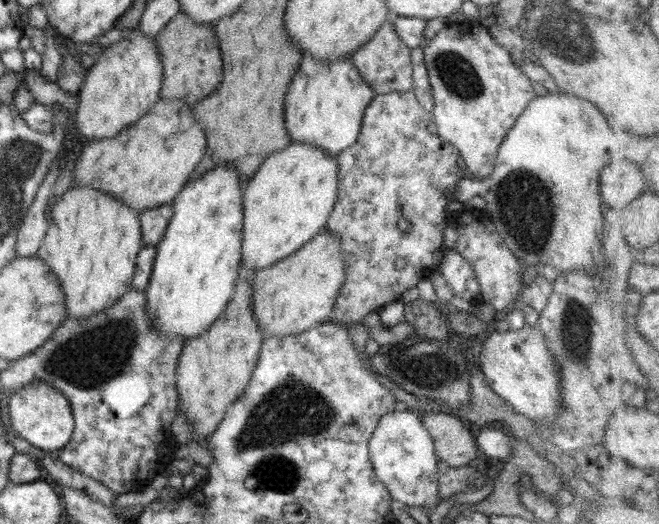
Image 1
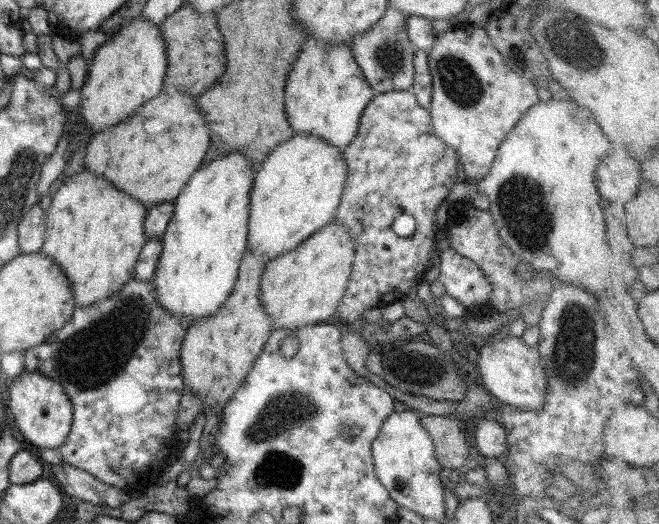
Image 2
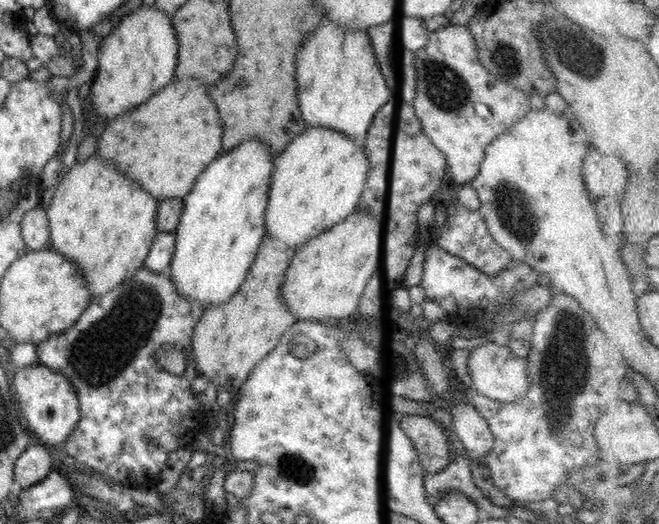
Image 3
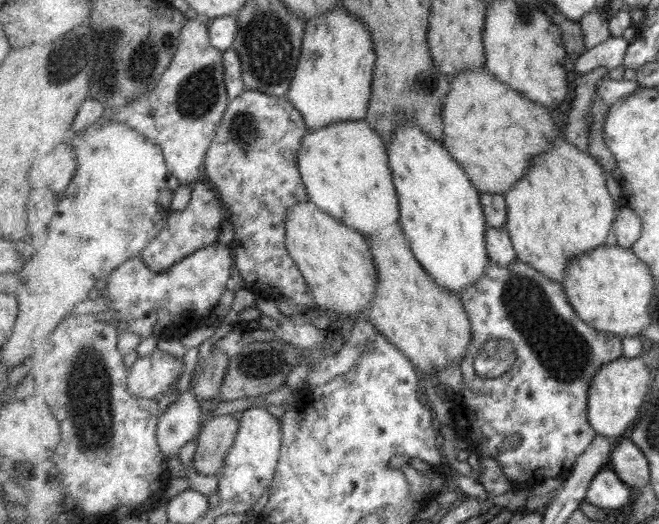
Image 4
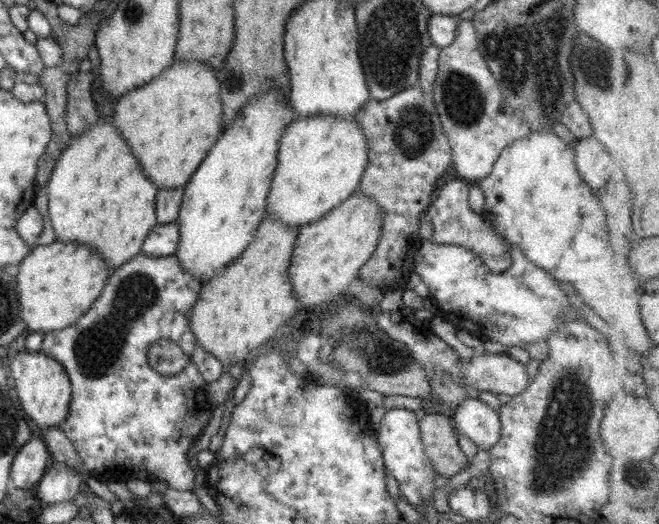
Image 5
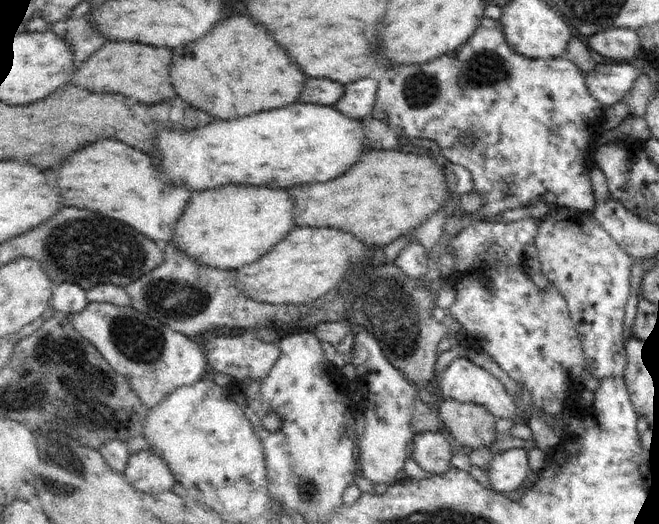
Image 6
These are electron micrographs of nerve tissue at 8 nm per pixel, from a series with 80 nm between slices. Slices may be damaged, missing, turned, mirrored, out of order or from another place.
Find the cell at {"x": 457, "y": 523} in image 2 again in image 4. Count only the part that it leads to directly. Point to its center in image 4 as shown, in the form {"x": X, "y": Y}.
{"x": 185, "y": 509}

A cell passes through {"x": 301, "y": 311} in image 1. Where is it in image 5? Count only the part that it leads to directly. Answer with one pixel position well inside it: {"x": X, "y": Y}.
{"x": 327, "y": 254}

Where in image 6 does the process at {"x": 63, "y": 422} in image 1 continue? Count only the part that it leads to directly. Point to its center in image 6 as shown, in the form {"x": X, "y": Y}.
{"x": 532, "y": 28}

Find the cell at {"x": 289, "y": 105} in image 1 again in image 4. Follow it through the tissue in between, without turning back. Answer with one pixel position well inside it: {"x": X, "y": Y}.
{"x": 333, "y": 82}

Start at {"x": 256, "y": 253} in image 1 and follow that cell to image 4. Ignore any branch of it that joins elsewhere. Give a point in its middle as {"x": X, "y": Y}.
{"x": 344, "y": 168}

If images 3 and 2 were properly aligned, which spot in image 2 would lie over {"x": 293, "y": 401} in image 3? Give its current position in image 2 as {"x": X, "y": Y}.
{"x": 282, "y": 401}

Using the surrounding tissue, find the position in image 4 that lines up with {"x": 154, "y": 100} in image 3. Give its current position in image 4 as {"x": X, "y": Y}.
{"x": 510, "y": 100}

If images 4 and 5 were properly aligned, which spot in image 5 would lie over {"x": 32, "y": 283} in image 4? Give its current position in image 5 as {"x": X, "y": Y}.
{"x": 626, "y": 283}

